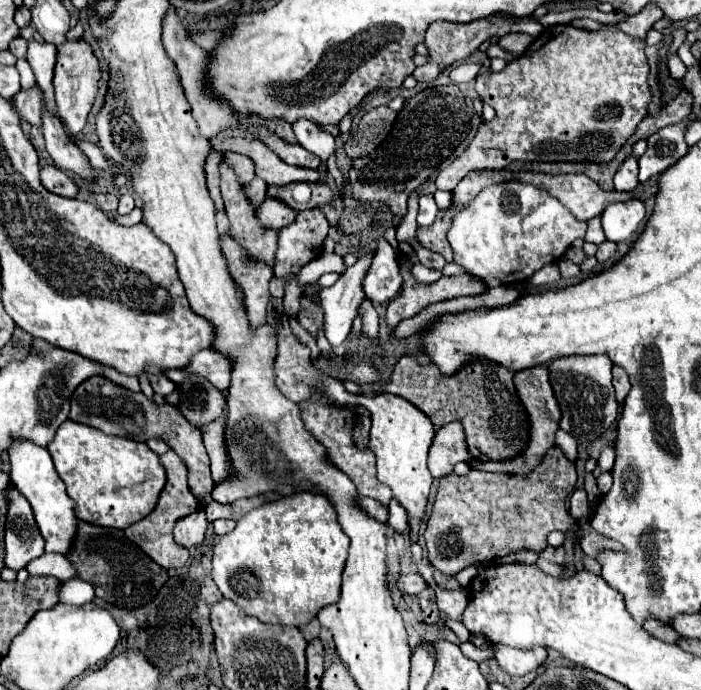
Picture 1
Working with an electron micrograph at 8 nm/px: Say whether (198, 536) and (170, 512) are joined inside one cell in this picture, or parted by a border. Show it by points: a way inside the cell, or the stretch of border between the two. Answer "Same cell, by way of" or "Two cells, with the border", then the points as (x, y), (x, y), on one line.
Two cells, with the border (189, 549), (183, 549), (183, 546), (180, 546), (174, 540), (173, 529), (180, 518), (193, 514), (202, 506)

